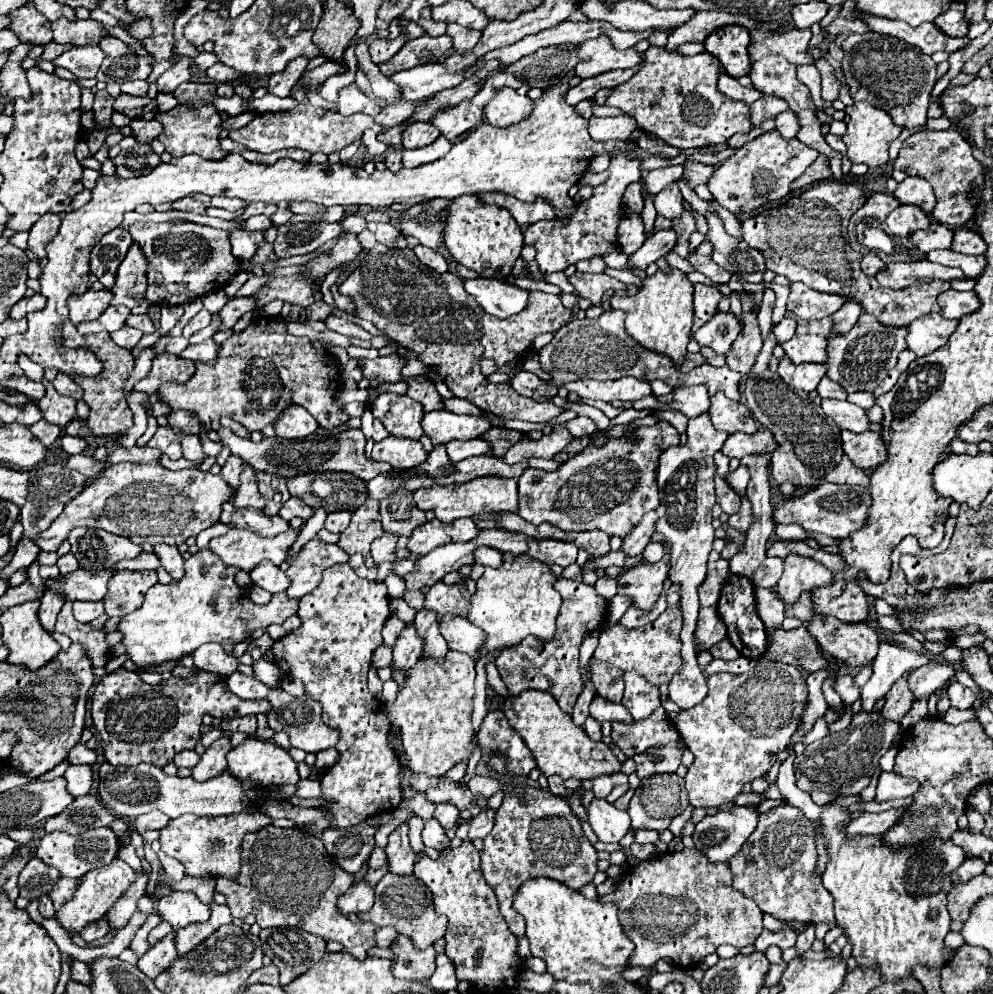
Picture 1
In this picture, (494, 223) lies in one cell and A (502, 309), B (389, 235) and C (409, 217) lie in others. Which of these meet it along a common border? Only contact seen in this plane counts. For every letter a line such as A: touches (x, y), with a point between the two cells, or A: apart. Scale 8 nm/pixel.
A: touches (494, 277)
B: apart
C: touches (447, 221)

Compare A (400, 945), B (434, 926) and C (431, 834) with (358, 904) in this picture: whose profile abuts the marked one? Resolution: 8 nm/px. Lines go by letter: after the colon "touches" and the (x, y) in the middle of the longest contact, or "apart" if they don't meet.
A: apart
B: touches (372, 904)
C: apart

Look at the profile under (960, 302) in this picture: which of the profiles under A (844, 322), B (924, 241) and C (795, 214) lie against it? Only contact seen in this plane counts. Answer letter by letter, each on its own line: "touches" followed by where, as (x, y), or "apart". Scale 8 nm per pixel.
A: apart
B: apart
C: touches (936, 298)

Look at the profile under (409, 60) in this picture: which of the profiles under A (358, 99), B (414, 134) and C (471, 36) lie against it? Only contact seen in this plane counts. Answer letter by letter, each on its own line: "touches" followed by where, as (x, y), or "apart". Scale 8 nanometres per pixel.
A: apart
B: apart
C: touches (451, 40)

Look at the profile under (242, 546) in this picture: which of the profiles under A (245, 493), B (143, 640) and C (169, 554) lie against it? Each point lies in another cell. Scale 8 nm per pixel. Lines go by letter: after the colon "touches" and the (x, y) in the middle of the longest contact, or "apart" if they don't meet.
A: apart
B: touches (220, 558)
C: apart

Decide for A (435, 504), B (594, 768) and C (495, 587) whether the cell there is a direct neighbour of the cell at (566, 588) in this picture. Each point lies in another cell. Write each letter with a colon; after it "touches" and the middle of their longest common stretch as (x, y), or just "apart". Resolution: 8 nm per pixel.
A: apart
B: touches (548, 693)
C: touches (555, 622)

